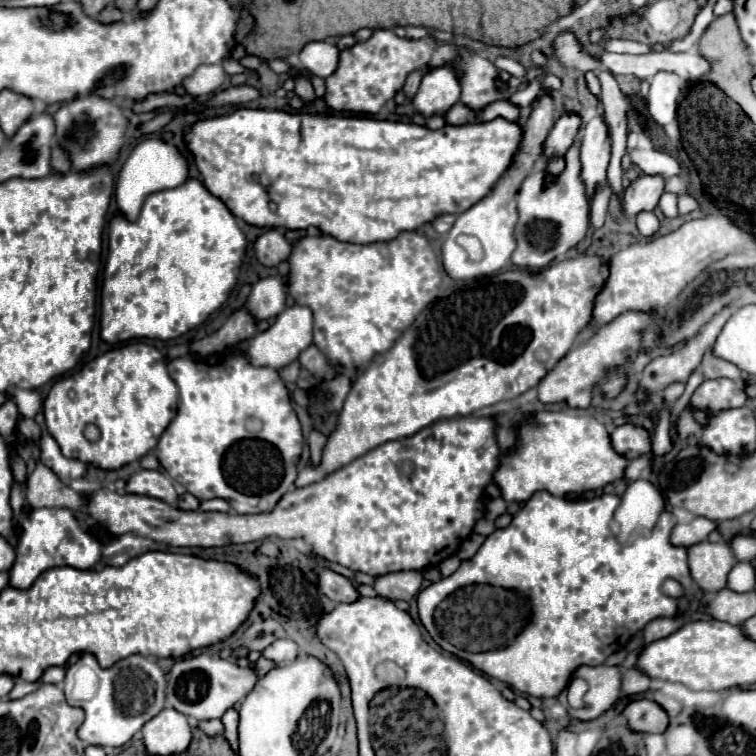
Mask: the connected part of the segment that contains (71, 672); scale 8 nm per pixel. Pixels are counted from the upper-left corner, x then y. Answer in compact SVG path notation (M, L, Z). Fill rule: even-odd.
M85 653L75 665L67 667L63 691L69 705L85 711L79 737L87 745L121 747L165 707L165 685L167 677L163 669L143 655L131 655L109 669L101 669L97 659Z

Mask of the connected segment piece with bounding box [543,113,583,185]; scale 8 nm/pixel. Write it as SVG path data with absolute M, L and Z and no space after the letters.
M563 113L555 125L551 127L545 143L543 143L543 157L545 157L545 185L551 185L565 169L565 153L573 145L579 135L583 119L579 113Z

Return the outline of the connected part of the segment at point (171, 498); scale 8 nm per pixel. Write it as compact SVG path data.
M141 469L127 481L127 493L137 495L149 495L155 499L161 499L169 505L177 505L177 491L173 487L173 481L163 475L161 471L145 471Z

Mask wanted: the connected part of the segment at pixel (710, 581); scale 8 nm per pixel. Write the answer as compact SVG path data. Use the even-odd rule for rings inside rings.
M697 543L687 549L691 579L703 593L717 593L727 587L727 575L735 567L735 557L727 543Z

